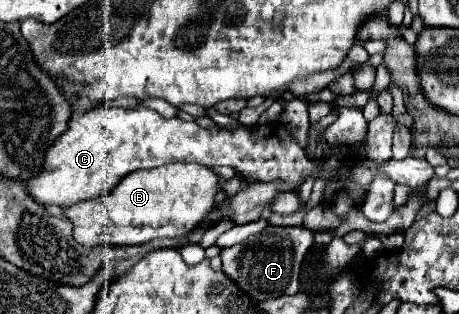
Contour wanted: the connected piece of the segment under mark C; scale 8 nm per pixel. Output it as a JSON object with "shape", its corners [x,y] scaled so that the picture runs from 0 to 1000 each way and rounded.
{"shape":[[[216,338],[198,344],[194,357],[159,357],[146,420],[137,420],[137,433],[129,433],[129,446],[102,471],[102,497],[94,503],[94,548],[59,580],[59,611],[81,650],[150,662],[176,637],[233,618],[268,561],[294,541],[325,541],[381,516],[442,522],[451,535],[503,529],[551,580],[617,573],[621,611],[643,605],[669,561],[708,561],[708,643],[717,643],[725,618],[743,605],[760,611],[773,650],[786,650],[800,618],[782,592],[765,586],[765,516],[747,516],[734,541],[712,541],[712,522],[695,529],[669,510],[664,478],[638,446],[612,389],[512,414],[447,414],[429,389],[399,389],[390,376],[359,382],[320,338]]]}

